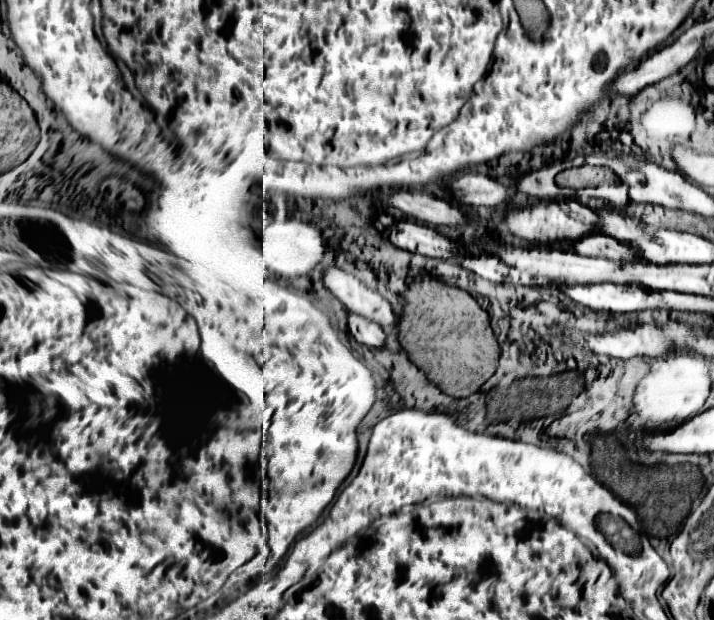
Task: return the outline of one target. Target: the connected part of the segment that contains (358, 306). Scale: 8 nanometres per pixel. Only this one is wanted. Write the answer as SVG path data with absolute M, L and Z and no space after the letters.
M327 267L323 273L323 285L347 307L347 311L359 313L381 327L393 327L397 315L393 313L387 299L383 299L375 289L369 289L359 277L341 267Z

